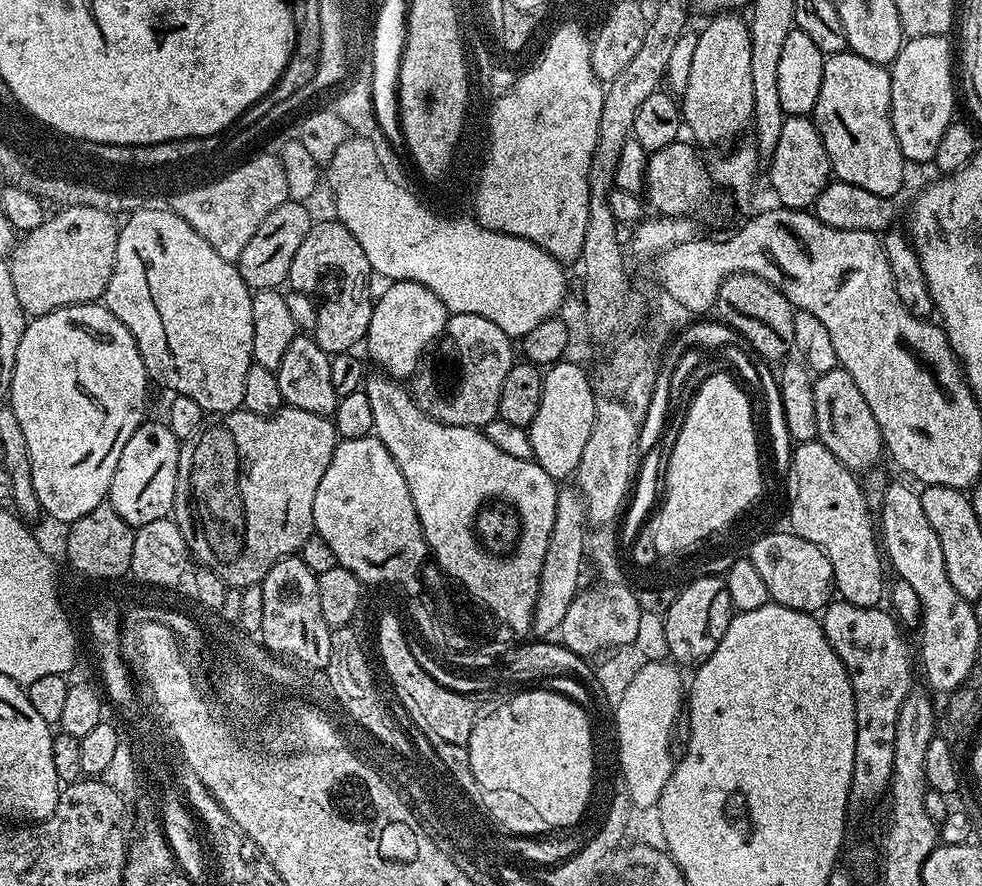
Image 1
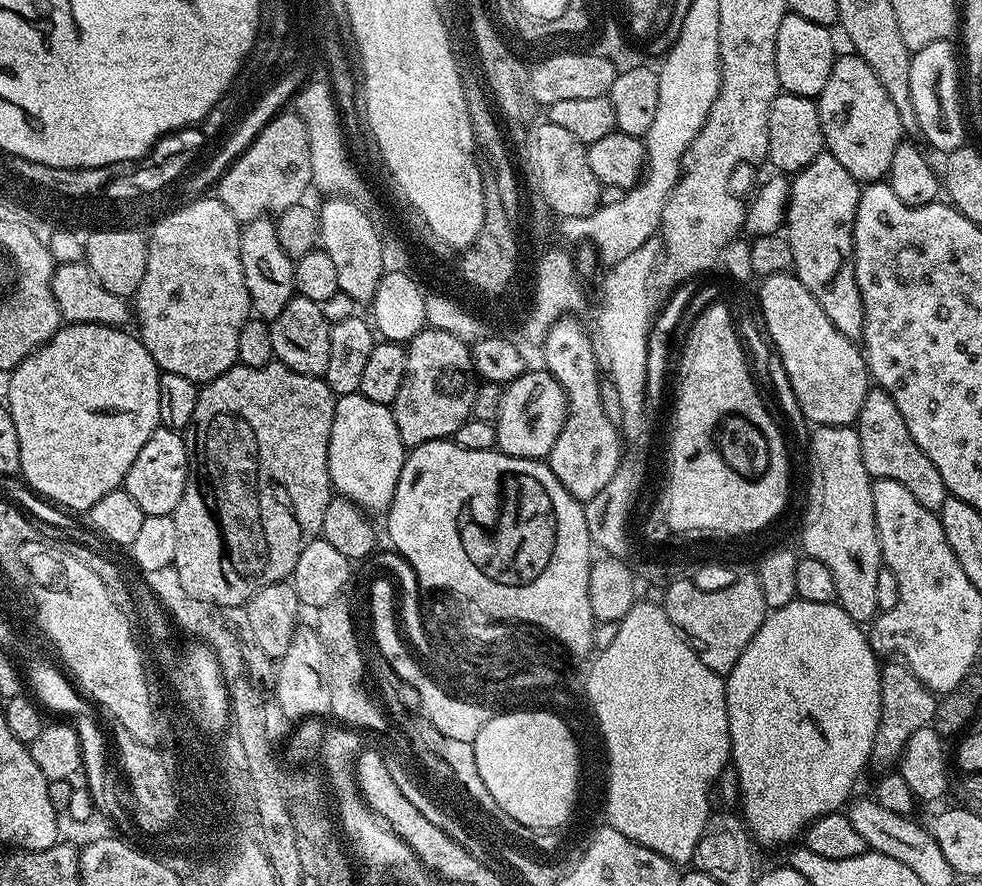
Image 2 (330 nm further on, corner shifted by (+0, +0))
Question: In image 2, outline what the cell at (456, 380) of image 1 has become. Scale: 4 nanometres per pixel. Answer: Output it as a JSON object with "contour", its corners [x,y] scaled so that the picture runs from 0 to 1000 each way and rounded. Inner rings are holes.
{"contour":[[[434,368],[413,392],[413,422],[397,459],[412,507],[419,508],[439,497],[463,493],[466,481],[480,471],[487,426],[478,385],[454,372]]]}

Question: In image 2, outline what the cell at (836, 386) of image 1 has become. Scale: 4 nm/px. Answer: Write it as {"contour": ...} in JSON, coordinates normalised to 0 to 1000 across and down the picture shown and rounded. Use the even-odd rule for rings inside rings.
{"contour":[[[889,437],[884,441],[878,454],[878,463],[872,468],[870,482],[878,503],[878,521],[885,537],[893,542],[909,542],[914,544],[914,549],[923,549],[923,553],[927,553],[927,558],[931,558],[931,562],[943,571],[943,576],[956,579],[962,564],[966,563],[963,544],[959,544],[959,535],[955,535],[951,521],[939,512],[935,499],[927,494],[927,485],[923,485],[923,476],[919,467],[914,467],[914,458],[910,458],[906,447],[897,438]]]}

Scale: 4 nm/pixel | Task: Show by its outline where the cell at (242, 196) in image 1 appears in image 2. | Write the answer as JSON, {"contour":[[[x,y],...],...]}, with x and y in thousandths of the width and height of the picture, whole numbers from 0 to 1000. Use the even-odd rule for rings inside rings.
{"contour":[[[286,125],[263,150],[258,161],[239,177],[231,192],[235,199],[224,200],[222,225],[242,249],[263,248],[307,229],[313,222],[310,220],[314,212],[319,211],[316,160],[308,133],[300,125]]]}

